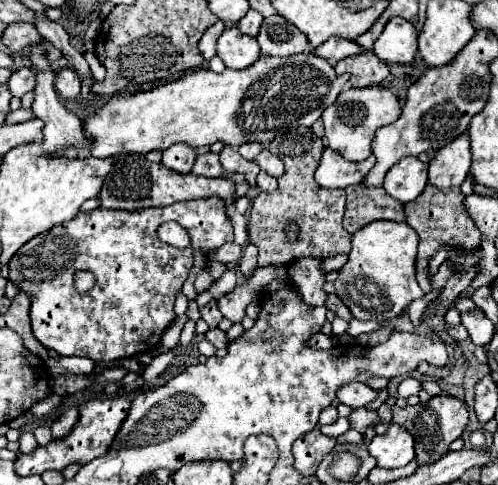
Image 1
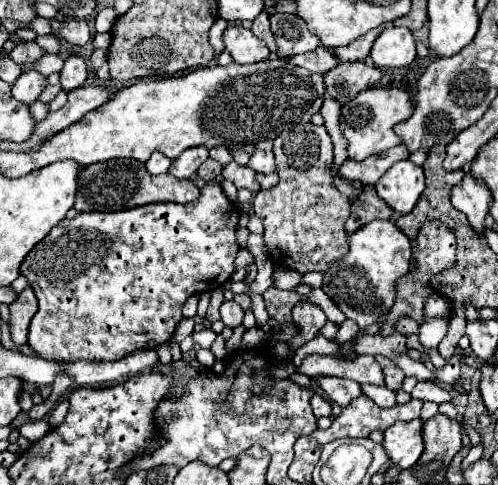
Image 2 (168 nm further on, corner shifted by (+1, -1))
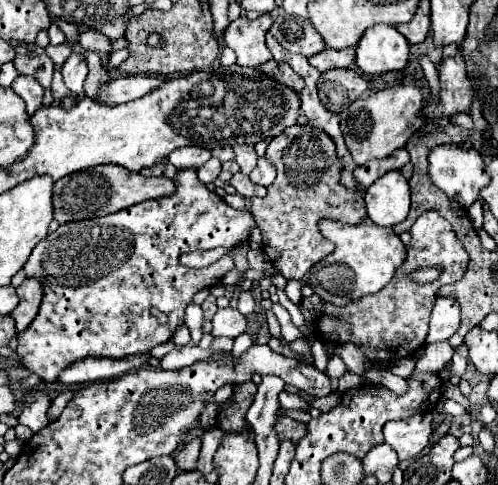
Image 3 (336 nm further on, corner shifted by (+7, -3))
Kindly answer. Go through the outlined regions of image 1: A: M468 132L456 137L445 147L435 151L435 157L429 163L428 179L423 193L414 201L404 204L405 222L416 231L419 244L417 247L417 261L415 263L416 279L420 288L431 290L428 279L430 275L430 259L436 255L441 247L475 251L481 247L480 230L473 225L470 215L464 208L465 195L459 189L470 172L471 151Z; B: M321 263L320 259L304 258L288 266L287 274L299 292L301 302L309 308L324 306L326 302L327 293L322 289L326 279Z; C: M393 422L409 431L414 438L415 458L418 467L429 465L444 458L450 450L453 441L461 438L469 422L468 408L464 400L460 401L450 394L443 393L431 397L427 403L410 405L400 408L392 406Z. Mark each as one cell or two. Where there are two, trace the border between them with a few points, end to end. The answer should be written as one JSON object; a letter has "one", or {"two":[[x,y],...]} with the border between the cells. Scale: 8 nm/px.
{"A":{"two":[[429,182],[440,188],[458,187]]},"B":"one","C":"one"}

